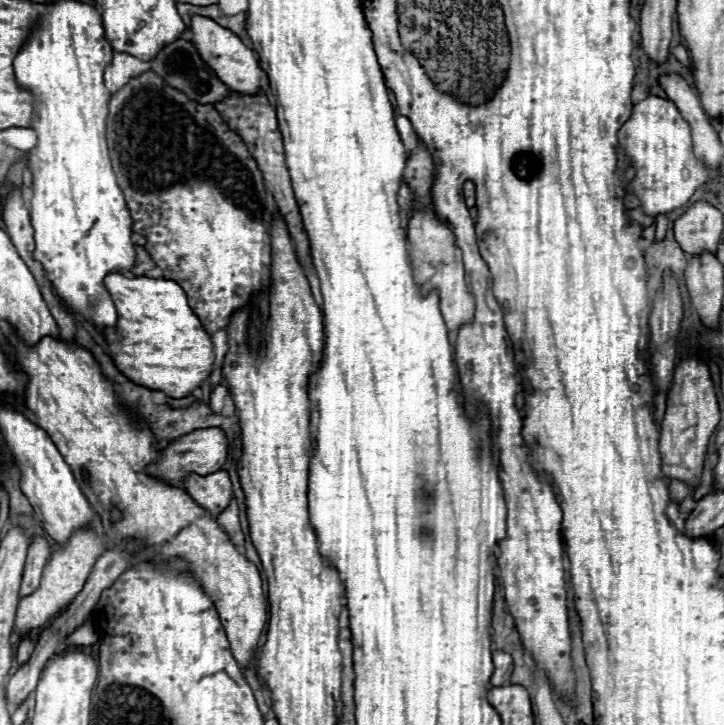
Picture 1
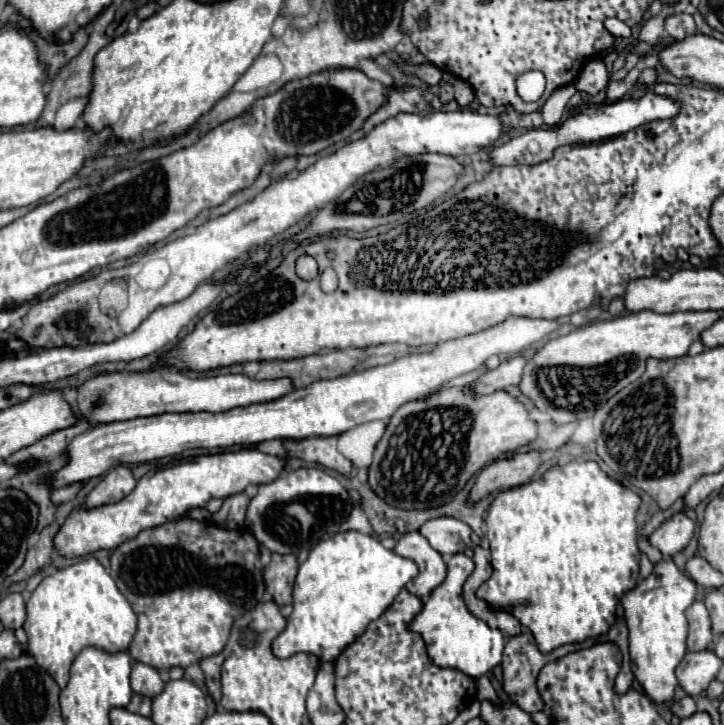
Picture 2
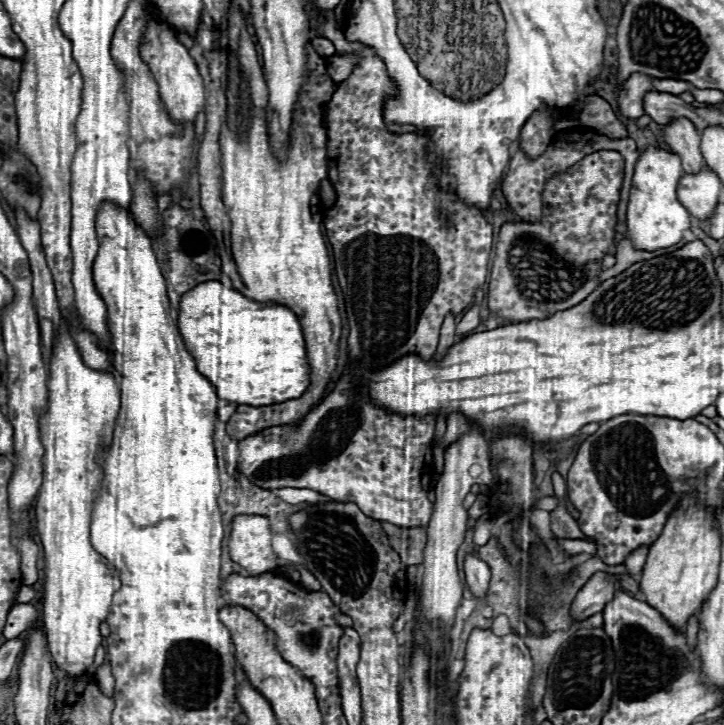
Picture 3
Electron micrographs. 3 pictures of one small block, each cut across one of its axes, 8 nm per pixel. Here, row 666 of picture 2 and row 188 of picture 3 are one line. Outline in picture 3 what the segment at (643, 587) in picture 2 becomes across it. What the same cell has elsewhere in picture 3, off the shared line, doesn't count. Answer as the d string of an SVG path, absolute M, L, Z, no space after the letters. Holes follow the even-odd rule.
M648 148L636 162L630 202L627 206L625 233L636 250L654 252L660 248L674 246L682 240L684 232L690 230L690 214L676 198L676 186L680 176L682 176L680 158L660 148Z

